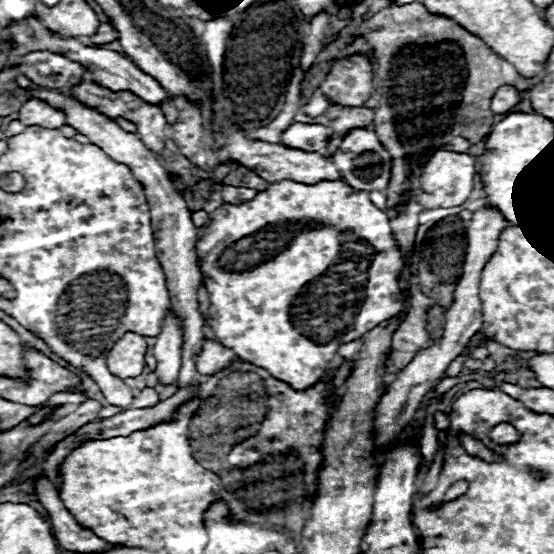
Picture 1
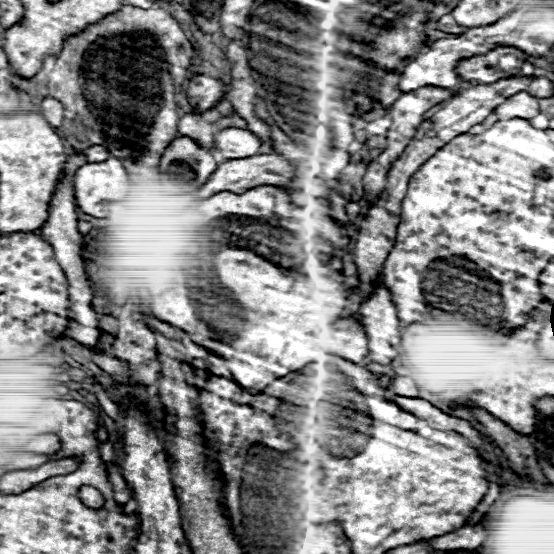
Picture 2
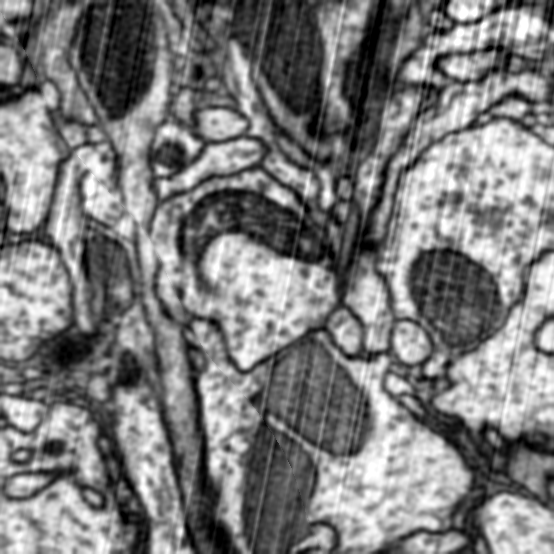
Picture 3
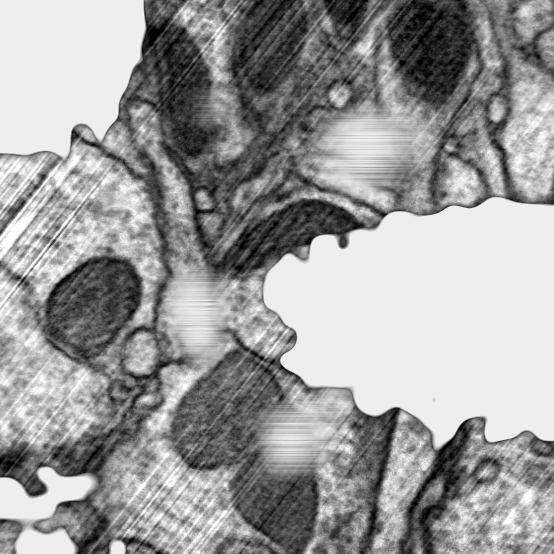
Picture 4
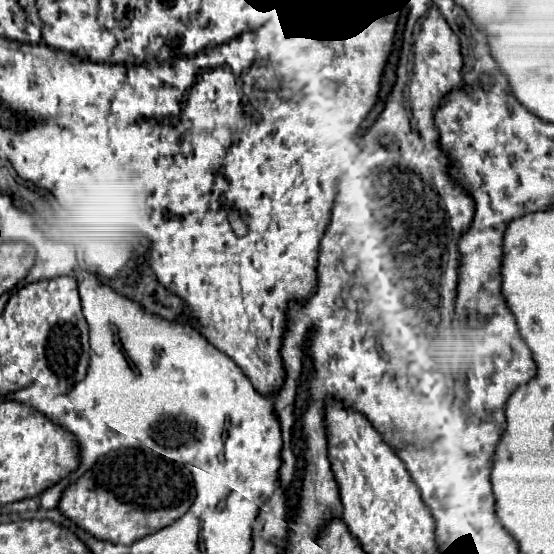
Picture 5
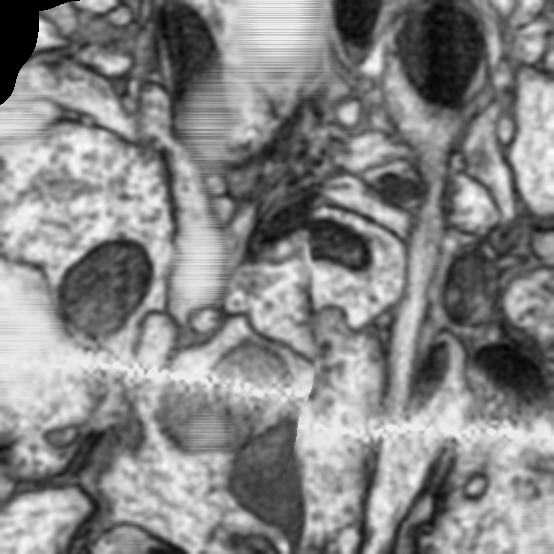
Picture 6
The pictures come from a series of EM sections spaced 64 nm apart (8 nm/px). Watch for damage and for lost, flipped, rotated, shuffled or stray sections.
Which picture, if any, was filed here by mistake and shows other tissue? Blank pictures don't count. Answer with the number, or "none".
5

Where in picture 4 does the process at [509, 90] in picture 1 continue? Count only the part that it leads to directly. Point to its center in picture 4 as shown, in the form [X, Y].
[496, 109]

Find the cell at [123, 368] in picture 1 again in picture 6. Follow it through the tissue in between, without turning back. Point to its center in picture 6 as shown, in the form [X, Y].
[159, 334]

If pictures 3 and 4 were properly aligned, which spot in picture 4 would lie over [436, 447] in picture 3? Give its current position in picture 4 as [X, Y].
[111, 458]

